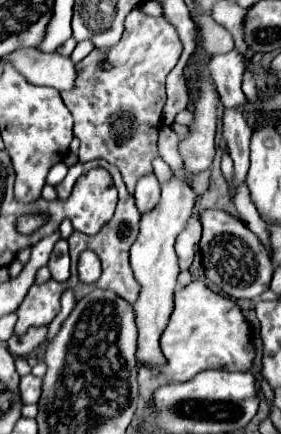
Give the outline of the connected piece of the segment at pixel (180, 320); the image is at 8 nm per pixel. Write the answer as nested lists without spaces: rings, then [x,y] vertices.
[[[191,282],[175,294],[175,310],[161,336],[161,350],[167,358],[161,376],[169,382],[191,380],[195,374],[209,368],[245,372],[255,358],[251,328],[241,308],[233,300],[209,290],[203,282]]]

